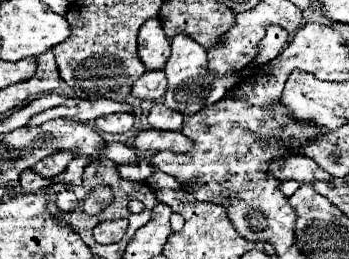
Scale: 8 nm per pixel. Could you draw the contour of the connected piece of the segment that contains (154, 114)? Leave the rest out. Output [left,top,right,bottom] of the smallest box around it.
[148,102,182,126]

